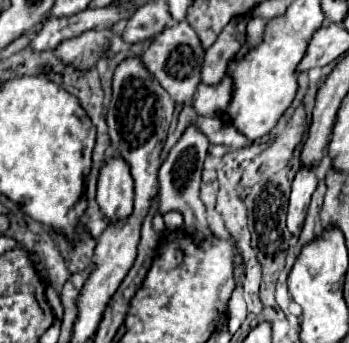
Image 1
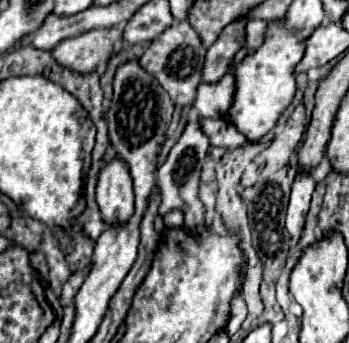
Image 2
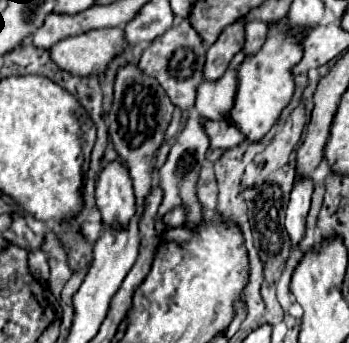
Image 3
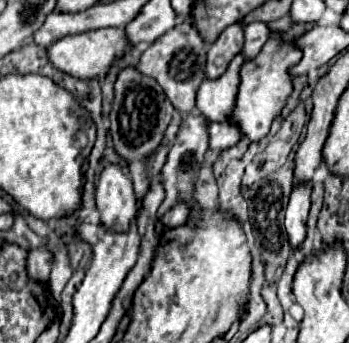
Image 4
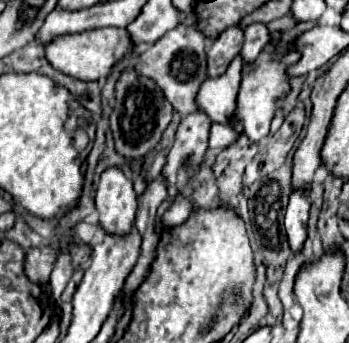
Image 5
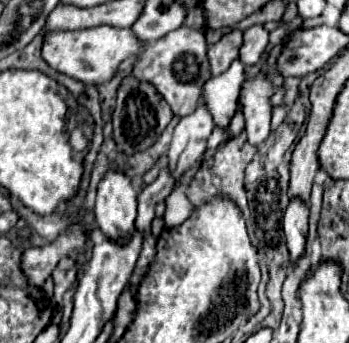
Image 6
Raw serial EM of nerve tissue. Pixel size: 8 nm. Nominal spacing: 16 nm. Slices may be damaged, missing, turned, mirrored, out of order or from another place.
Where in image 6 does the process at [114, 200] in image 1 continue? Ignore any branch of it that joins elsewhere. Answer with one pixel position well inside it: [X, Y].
[116, 201]

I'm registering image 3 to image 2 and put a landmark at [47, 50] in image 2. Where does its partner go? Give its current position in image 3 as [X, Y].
[47, 50]

